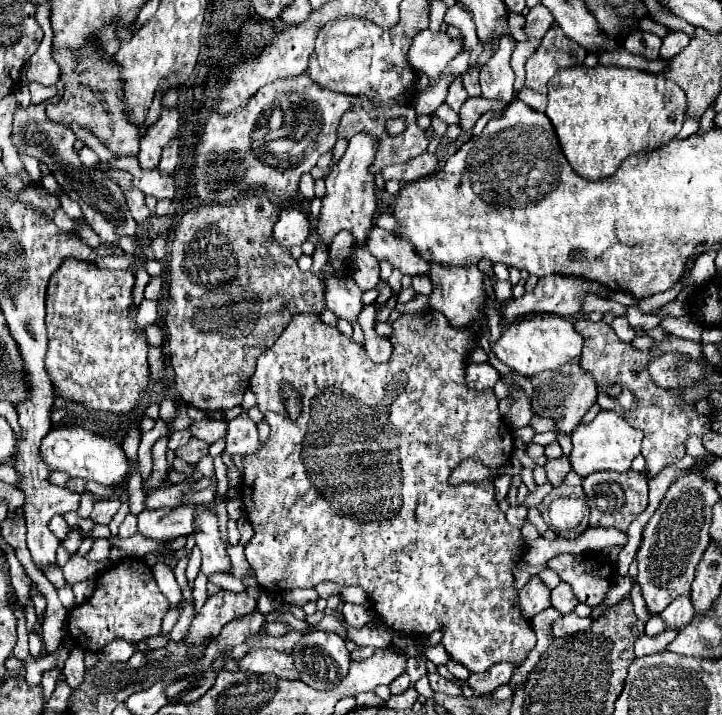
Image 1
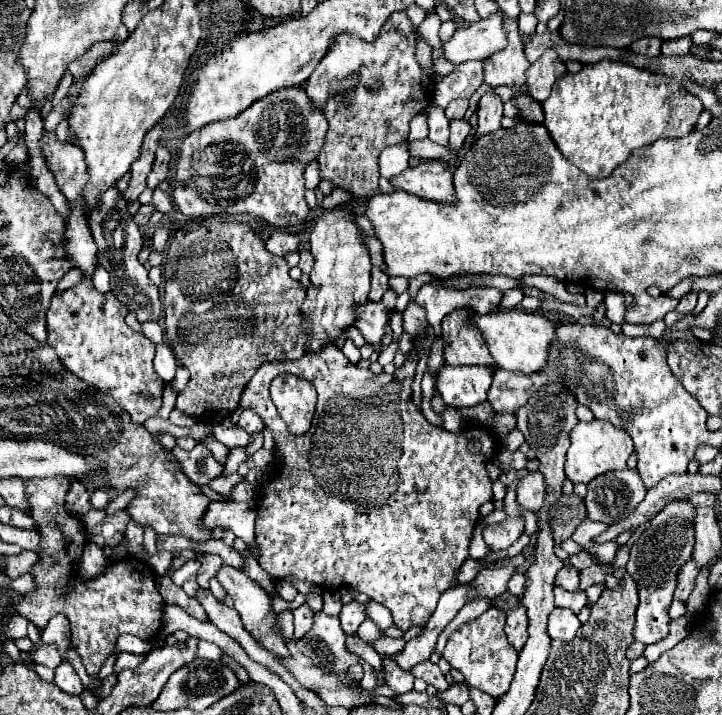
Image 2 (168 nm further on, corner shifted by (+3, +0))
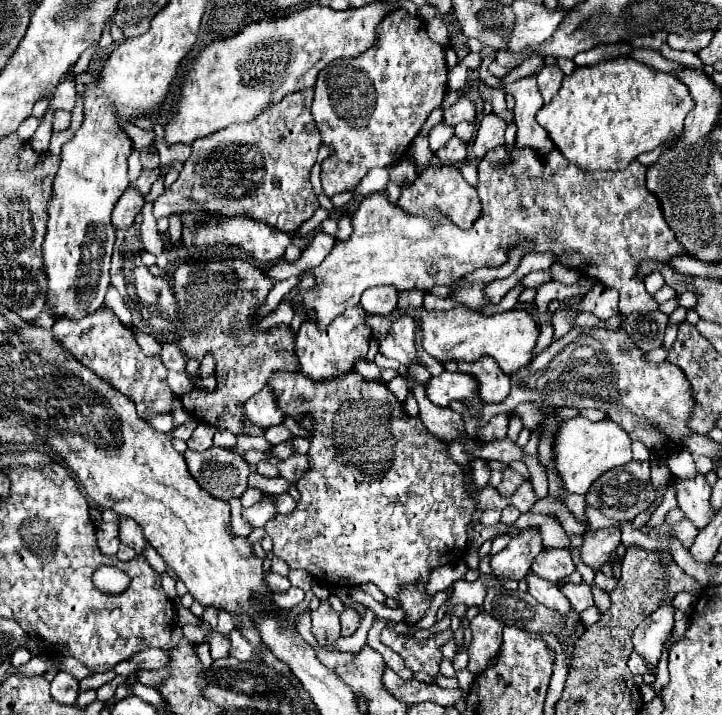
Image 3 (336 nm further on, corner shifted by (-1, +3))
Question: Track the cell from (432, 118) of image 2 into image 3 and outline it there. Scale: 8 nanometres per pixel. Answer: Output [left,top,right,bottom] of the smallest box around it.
[429,123,455,151]

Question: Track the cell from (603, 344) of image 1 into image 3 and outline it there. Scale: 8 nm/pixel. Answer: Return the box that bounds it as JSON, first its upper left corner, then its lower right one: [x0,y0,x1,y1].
[449,327,695,493]

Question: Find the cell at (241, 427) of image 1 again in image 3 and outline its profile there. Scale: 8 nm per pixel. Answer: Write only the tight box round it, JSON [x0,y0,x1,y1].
[245,387,285,427]

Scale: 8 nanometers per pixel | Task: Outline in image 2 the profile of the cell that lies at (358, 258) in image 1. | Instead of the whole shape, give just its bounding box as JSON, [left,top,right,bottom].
[369,268,391,302]

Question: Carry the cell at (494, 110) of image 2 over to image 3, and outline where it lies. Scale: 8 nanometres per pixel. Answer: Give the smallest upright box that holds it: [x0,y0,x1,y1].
[473,113,507,159]

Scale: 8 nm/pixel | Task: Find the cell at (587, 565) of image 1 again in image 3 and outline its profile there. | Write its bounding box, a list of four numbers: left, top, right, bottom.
[531,549,575,585]

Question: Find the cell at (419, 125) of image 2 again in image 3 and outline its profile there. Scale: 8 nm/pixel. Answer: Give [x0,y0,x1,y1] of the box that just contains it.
[409,135,433,169]

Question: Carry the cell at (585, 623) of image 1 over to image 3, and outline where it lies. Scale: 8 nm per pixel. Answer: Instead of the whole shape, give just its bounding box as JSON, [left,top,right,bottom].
[527,573,571,615]

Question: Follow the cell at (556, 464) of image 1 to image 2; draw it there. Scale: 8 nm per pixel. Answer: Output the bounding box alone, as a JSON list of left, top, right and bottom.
[517,472,543,512]

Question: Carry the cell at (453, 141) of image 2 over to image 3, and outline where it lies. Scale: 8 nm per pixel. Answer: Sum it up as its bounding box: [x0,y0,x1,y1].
[435,135,467,163]

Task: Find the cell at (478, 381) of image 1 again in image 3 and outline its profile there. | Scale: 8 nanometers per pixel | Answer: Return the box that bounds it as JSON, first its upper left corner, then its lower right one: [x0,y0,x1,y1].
[427,371,483,411]

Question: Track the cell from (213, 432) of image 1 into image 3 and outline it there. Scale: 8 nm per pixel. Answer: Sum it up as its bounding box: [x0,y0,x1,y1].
[265,425,293,445]

